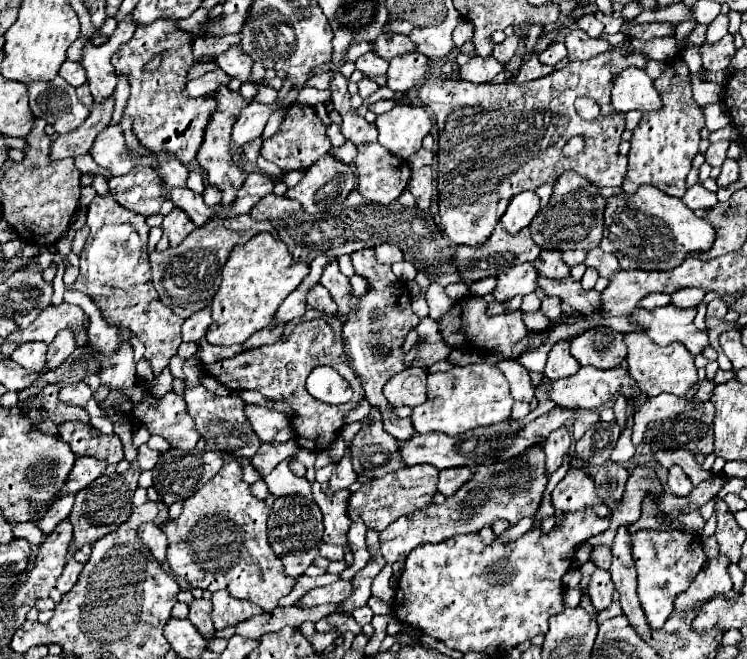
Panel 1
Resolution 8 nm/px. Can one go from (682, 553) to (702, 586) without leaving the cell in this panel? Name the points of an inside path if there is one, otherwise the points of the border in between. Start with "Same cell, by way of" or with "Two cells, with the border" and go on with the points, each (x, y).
Two cells, with the border (674, 610), (676, 596), (684, 593), (689, 588), (689, 585), (695, 580), (695, 577), (702, 571), (704, 564), (708, 561)

